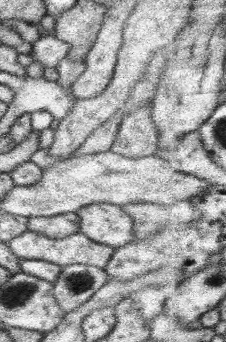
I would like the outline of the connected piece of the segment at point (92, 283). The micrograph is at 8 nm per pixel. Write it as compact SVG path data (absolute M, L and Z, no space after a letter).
M65 265L52 283L53 297L57 305L69 313L83 305L108 281L107 272L95 265Z

